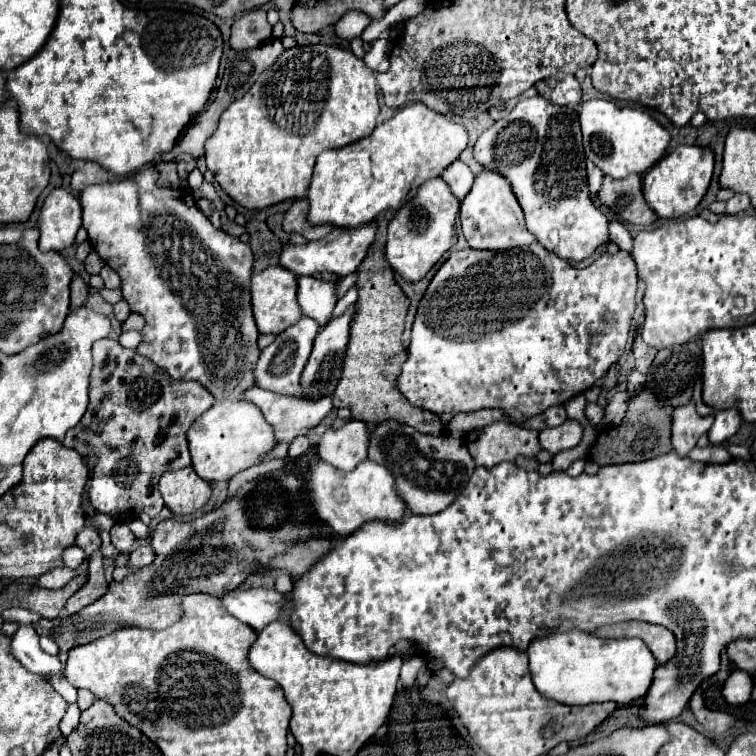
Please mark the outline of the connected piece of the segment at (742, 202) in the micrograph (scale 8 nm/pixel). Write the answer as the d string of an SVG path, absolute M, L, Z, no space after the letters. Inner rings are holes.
M734 195L730 201L726 201L726 215L744 213L748 207L750 207L748 195Z

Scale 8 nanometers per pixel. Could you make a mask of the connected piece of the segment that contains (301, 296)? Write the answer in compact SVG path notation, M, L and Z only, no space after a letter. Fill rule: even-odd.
M314 277L298 279L298 303L302 307L302 315L308 315L318 321L318 325L326 325L336 305L336 285L326 283Z

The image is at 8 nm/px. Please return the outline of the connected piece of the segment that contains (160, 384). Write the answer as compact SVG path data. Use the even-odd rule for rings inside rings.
M114 339L96 341L92 353L94 369L90 377L90 405L80 423L66 433L62 443L76 449L84 459L90 455L96 457L96 463L90 467L88 499L98 513L106 513L120 523L130 521L140 513L156 517L164 507L162 495L158 491L158 479L164 471L190 465L186 431L198 415L212 407L214 397L208 393L208 389L204 389L202 383L172 379L166 371L156 367L156 363L144 359L134 349L124 349Z

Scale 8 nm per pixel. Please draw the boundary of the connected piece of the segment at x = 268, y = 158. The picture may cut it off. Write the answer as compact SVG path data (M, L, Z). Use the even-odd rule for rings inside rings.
M296 45L286 49L272 67L268 67L248 93L236 99L220 119L218 129L206 143L206 165L214 171L220 187L246 209L264 209L268 205L300 199L306 195L316 157L324 149L350 145L368 137L376 127L380 105L376 73L352 51L332 45Z

